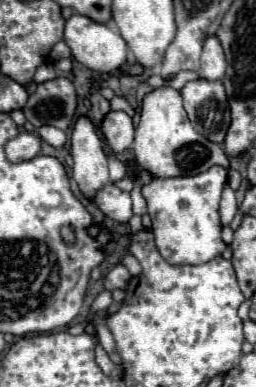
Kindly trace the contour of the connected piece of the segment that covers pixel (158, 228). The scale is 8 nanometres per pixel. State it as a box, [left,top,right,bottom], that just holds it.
[141,167,229,265]

